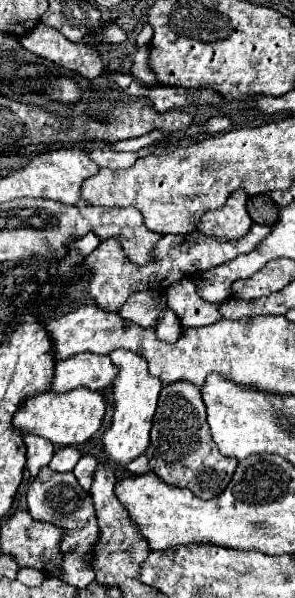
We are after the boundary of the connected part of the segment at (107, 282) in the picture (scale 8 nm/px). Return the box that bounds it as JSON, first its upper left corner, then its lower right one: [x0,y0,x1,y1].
[82,224,270,312]

